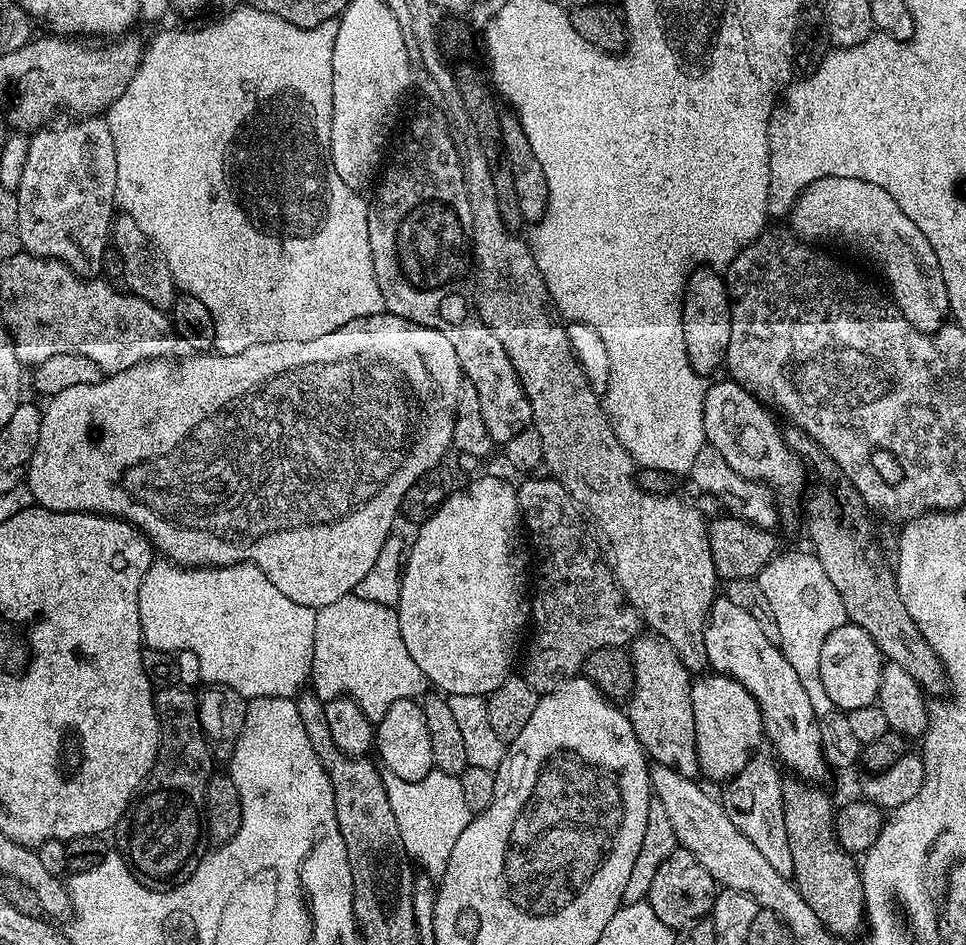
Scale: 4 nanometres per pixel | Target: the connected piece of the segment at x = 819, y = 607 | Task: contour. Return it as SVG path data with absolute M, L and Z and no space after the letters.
M781 551L757 574L755 580L774 610L781 638L780 653L790 666L794 666L794 674L798 674L817 717L827 716L833 711L833 706L818 674L818 658L822 658L822 642L826 642L828 635L846 622L838 590L834 590L830 578L826 578L826 570L822 570L819 558L815 554L808 553L807 556L804 552Z

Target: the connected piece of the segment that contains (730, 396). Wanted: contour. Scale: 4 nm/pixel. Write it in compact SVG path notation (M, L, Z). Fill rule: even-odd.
M724 378L717 384L713 383L706 394L704 403L704 438L709 445L715 447L725 458L731 470L746 479L758 480L768 485L781 501L796 500L804 488L804 472L806 465L797 456L796 452L784 441L781 425L776 425L776 420L747 392L743 383L731 378Z

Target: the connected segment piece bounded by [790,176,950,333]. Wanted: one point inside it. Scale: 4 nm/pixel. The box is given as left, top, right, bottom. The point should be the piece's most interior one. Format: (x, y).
(860, 216)

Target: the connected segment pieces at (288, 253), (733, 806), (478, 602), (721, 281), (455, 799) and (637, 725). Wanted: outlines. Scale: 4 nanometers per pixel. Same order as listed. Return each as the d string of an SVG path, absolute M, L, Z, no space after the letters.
M245 6L193 32L160 32L152 41L147 41L138 70L130 86L126 86L126 94L107 109L106 119L118 158L116 204L119 211L132 216L148 235L170 268L177 289L198 298L198 302L210 310L210 318L214 318L212 347L219 355L237 356L262 342L310 342L338 330L338 326L346 326L346 322L385 311L382 290L374 274L367 207L344 208L348 204L344 197L346 189L342 178L333 170L330 158L336 26L336 20L327 20L313 28L299 28L274 14Z
M761 758L753 759L734 779L727 781L728 788L722 795L722 803L730 822L754 842L754 847L778 870L778 874L791 877L794 857L790 854L790 838L786 838L786 814L784 813L784 780L781 769L775 763L767 764Z
M485 474L485 476L480 476L477 480L472 480L469 482L465 488L462 486L457 487L454 492L449 494L448 497L442 502L441 505L438 505L437 508L434 508L432 511L431 516L428 520L424 521L417 527L415 530L416 532L416 541L407 549L406 552L406 559L403 561L402 564L402 575L400 576L400 581L402 582L402 590L398 593L398 603L395 605L396 613L398 614L398 626L402 630L402 642L406 642L406 650L410 650L410 658L414 658L414 662L418 662L418 670L422 670L422 674L428 679L429 685L433 689L439 690L441 693L447 694L448 696L457 696L458 694L474 694L475 696L482 696L487 698L491 692L494 690L498 690L498 686L502 686L502 682L506 682L508 677L513 675L514 669L512 668L515 666L517 667L518 664L518 656L516 660L516 651L521 651L522 648L522 641L525 639L524 636L524 627L529 627L530 624L530 592L524 589L524 583L527 582L528 576L524 573L524 560L522 557L519 556L518 553L512 552L516 548L516 535L521 535L522 532L522 521L520 518L520 507L518 506L518 498L516 497L516 490L517 485L515 483L509 482L506 479L500 479L491 474Z
M715 267L697 268L688 279L688 289L684 292L684 309L682 310L682 334L686 342L686 354L690 358L690 366L698 375L708 378L711 372L721 370L727 358L727 347L730 345L731 308L728 298L728 286L723 275L720 276Z
M433 770L421 780L403 780L388 774L384 776L384 785L407 859L409 856L423 875L434 882L440 881L446 874L446 862L450 862L454 842L458 842L462 830L466 830L474 815L466 806L459 775Z
M651 630L632 641L630 655L634 666L634 690L626 711L638 742L655 763L670 766L670 770L696 780L701 771L692 705L693 673L688 671L682 658L678 658L678 650Z

